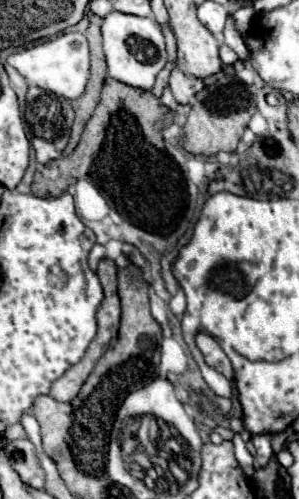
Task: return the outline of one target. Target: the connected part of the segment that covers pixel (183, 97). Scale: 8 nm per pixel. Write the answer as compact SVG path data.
M174 69L172 75L170 75L170 89L172 89L174 99L180 105L188 105L190 97L194 97L198 91L204 89L204 83L202 83L202 79L188 77L180 69Z

